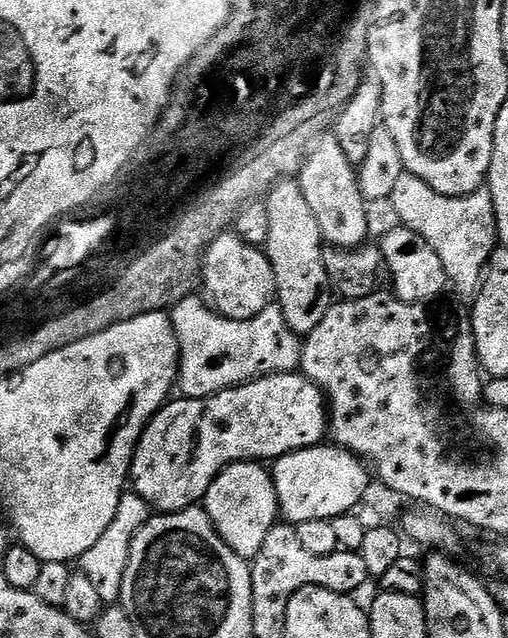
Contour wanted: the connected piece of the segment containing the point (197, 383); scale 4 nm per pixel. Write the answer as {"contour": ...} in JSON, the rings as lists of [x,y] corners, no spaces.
{"contour":[[[190,297],[172,308],[179,352],[179,391],[187,399],[206,399],[263,375],[296,372],[301,366],[301,343],[285,323],[280,306],[271,305],[253,319],[224,319],[201,297]]]}

